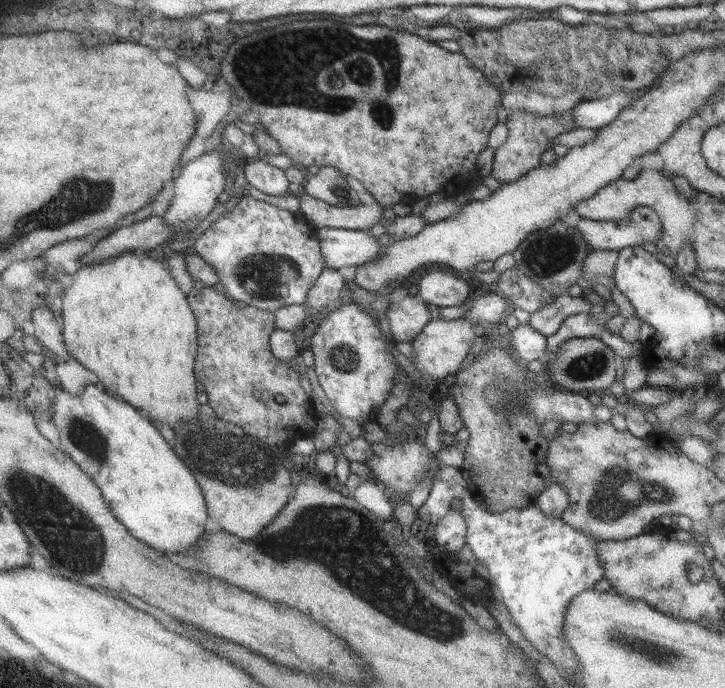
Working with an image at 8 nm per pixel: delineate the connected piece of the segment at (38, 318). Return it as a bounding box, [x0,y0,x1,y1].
[30,307,70,360]

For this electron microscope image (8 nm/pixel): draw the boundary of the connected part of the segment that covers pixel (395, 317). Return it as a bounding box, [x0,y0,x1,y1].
[384,295,431,343]

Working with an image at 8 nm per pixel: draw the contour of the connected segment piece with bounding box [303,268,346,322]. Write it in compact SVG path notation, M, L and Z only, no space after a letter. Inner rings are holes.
M324 268L303 302L305 313L307 313L307 322L319 314L324 314L329 303L336 304L335 298L339 297L340 290L344 289L345 286L344 278L338 270Z

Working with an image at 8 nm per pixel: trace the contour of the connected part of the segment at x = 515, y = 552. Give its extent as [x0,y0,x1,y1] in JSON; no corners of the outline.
[416,466,603,672]

